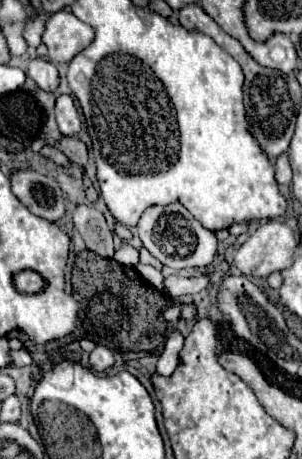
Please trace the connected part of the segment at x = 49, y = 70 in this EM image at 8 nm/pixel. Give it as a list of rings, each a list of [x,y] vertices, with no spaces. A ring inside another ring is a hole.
[[[33,59],[29,63],[29,71],[27,75],[37,83],[39,89],[47,91],[47,93],[55,93],[59,87],[59,75],[57,75],[57,67],[53,61],[49,59]]]

